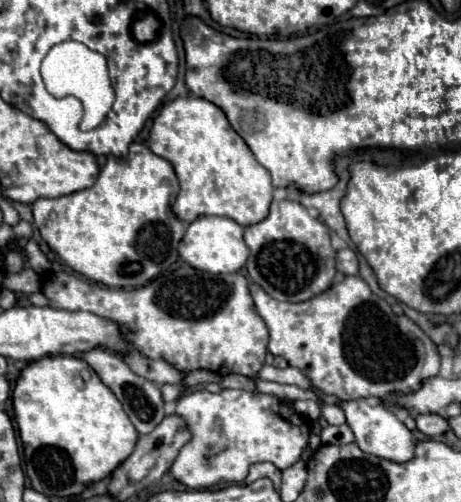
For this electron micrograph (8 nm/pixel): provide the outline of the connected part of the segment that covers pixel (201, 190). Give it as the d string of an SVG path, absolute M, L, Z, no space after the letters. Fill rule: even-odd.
M178 97L162 105L154 117L148 145L152 153L168 159L178 175L180 191L172 205L180 221L192 223L202 215L222 215L246 227L260 223L272 203L272 181L244 139L232 131L224 111L202 97Z

